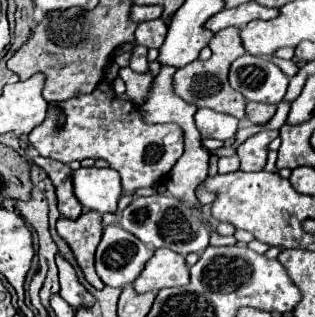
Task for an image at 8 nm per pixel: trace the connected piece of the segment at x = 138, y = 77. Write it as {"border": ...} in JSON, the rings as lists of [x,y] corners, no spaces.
{"border":[[[120,68],[120,78],[126,82],[126,96],[128,100],[132,100],[134,104],[142,104],[148,90],[150,90],[150,82],[152,82],[152,74],[136,74],[130,68]]]}

